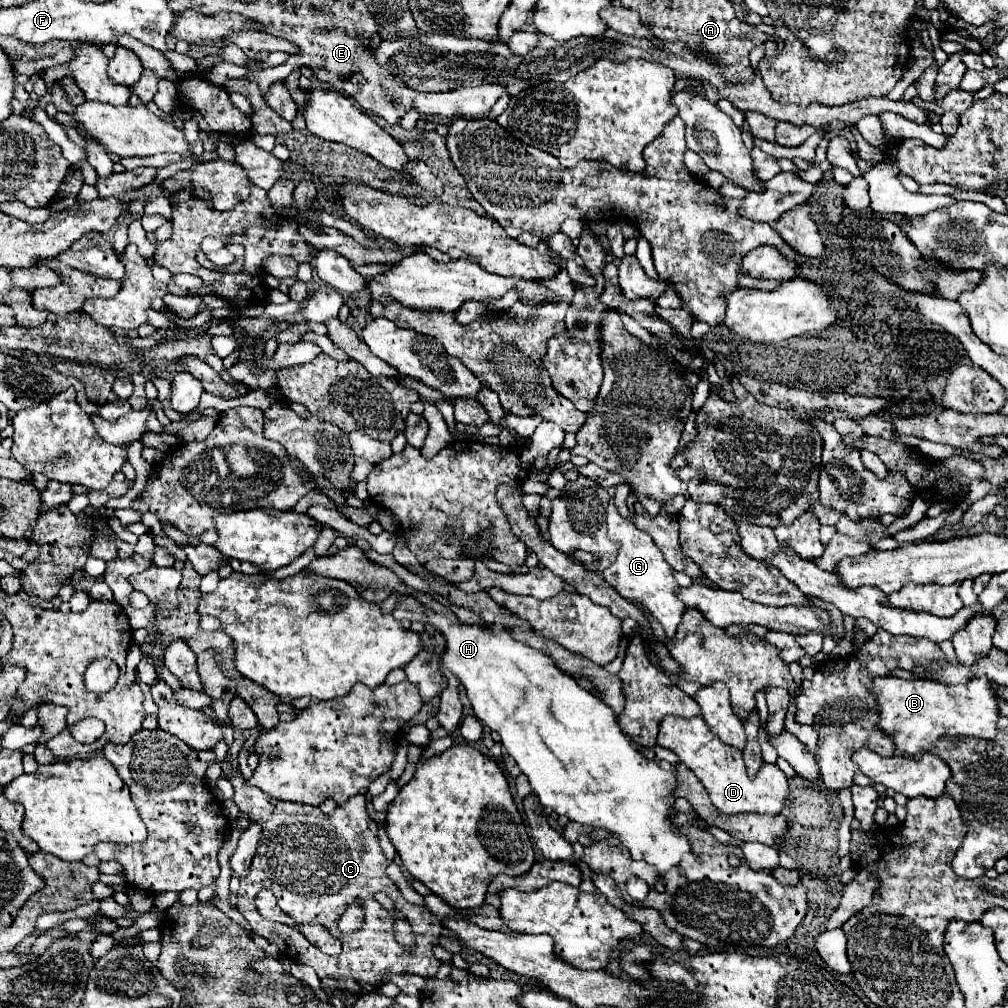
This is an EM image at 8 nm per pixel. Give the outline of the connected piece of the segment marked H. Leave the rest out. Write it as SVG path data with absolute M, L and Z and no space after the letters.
M422 607L420 613L424 613L424 615L430 619L430 623L434 623L436 627L440 627L440 631L442 631L442 635L444 635L444 639L446 639L446 651L442 653L442 665L444 665L446 669L450 669L450 671L460 679L460 683L466 687L466 693L468 693L468 699L470 699L470 703L472 703L472 707L474 707L476 719L482 721L488 729L492 729L492 731L496 731L496 733L500 735L500 741L502 741L506 753L514 757L514 761L516 761L516 765L520 767L520 771L528 777L532 791L538 795L540 803L542 803L548 811L554 811L554 813L558 813L558 815L566 815L570 821L576 821L576 823L582 823L582 825L590 825L590 827L596 827L596 829L606 829L606 831L610 831L614 837L620 839L620 843L622 843L624 847L628 847L630 857L632 857L634 861L646 861L648 865L656 867L656 871L658 871L660 875L664 875L670 867L678 865L678 863L684 859L684 855L692 851L692 845L690 845L690 841L686 839L686 835L678 833L678 831L676 831L676 825L672 823L672 815L676 813L676 809L674 809L674 801L676 801L674 789L678 787L678 785L676 785L676 783L678 783L676 767L674 767L672 763L666 763L666 761L652 761L652 759L648 761L636 747L632 747L632 741L622 733L622 729L620 729L620 725L618 725L616 713L614 713L602 699L598 699L596 695L584 691L584 689L576 683L576 679L574 679L572 675L568 675L568 673L556 669L556 665L554 665L554 663L548 659L548 655L544 655L542 651L530 649L528 645L514 641L514 639L510 637L510 631L504 631L504 633L498 633L498 635L496 635L496 633L492 633L488 627L464 625L464 623L458 623L458 621L452 623L450 619L446 619L446 617L442 617L442 615L438 615L438 613L426 609L426 607Z

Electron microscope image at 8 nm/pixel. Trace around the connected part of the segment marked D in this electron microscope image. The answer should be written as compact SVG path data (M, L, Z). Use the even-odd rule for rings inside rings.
M666 717L660 723L658 733L658 745L674 751L682 763L686 763L688 769L694 771L694 775L702 781L706 787L712 805L720 809L722 813L780 813L786 797L788 797L788 779L786 775L776 767L766 763L754 779L748 777L746 765L742 759L742 753L726 743L720 741L716 733L710 731L706 721L702 717L696 719L676 719Z

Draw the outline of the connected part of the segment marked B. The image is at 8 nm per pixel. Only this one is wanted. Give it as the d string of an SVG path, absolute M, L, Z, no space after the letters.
M984 677L972 679L968 685L944 685L930 679L874 679L874 691L880 705L880 729L892 735L894 745L904 755L928 751L932 743L944 737L982 737L994 739L996 723L1000 719L998 695L992 683Z

